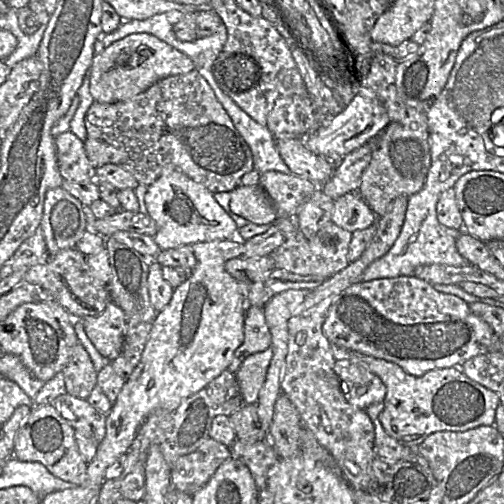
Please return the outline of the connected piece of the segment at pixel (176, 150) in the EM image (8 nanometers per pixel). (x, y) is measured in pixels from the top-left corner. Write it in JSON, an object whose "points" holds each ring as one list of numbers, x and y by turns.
{"points":[[195,69,185,75,164,78,127,101,94,101,85,115,85,127,87,138,84,147,94,169,115,164,146,186,153,184,163,172,177,170,212,193,231,192,239,187,245,174,254,170,249,145,237,131,210,85]]}

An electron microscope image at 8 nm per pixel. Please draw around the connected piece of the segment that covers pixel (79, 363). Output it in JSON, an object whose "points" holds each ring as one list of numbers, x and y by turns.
{"points":[[79,343,71,352,67,365,61,372,66,393,86,400,96,388,98,372,87,351]]}

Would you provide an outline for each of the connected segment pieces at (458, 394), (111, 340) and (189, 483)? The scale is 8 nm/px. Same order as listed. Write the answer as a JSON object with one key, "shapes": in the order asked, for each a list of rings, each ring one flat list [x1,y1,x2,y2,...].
{"shapes":[[[331,343,337,361,363,359,363,366,377,375,387,388,384,409,379,420,384,430,394,439,416,447,430,434,438,431,463,432,479,426,495,424,499,395,467,377,459,368,433,369,421,376,405,372,399,365]],[[113,301,98,316,81,319,84,331,97,351,110,361,121,356,126,333,126,317]],[[208,438,194,452,180,457,170,467,171,486,192,496,222,463,231,458,230,448]]]}

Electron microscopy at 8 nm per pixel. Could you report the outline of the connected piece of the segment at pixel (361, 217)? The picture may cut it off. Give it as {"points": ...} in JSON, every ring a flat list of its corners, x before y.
{"points":[[358,192,346,193,334,201,331,221,351,233,370,227,377,219]]}

